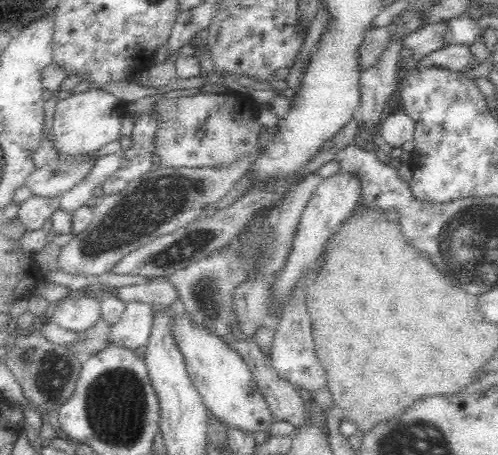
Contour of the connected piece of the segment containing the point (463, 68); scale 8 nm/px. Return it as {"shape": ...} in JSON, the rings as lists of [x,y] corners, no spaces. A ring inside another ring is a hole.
{"shape":[[[451,42],[444,48],[432,52],[426,58],[422,58],[420,62],[416,62],[416,66],[418,65],[440,65],[464,73],[476,68],[478,62],[472,61],[472,52],[468,45],[454,45]]]}

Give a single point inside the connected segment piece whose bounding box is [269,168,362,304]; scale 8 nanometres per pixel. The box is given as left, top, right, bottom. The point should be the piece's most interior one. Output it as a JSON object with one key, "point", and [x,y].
{"point":[336,197]}

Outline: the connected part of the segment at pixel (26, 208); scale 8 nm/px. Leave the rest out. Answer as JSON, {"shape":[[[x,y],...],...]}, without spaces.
{"shape":[[[33,195],[19,206],[17,218],[24,224],[27,231],[42,229],[48,217],[61,210],[61,196]]]}

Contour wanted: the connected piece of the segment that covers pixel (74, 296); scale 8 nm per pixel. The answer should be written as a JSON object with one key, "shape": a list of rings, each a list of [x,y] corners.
{"shape":[[[71,293],[51,306],[49,318],[72,332],[86,330],[100,317],[101,303],[79,293]]]}

